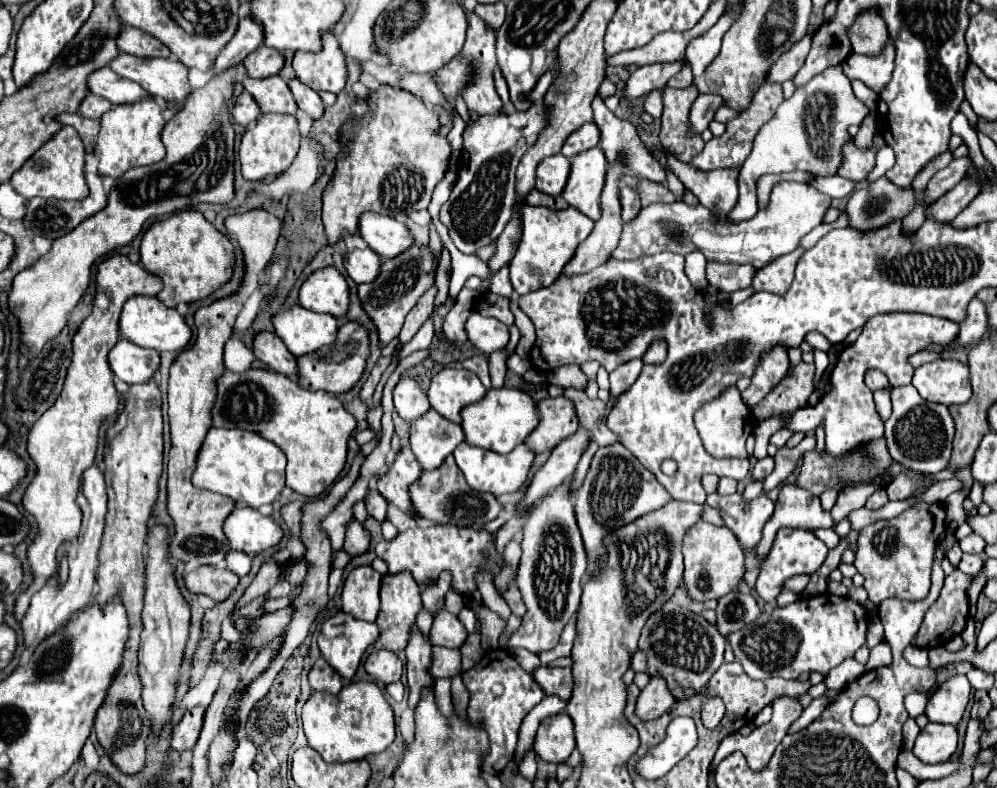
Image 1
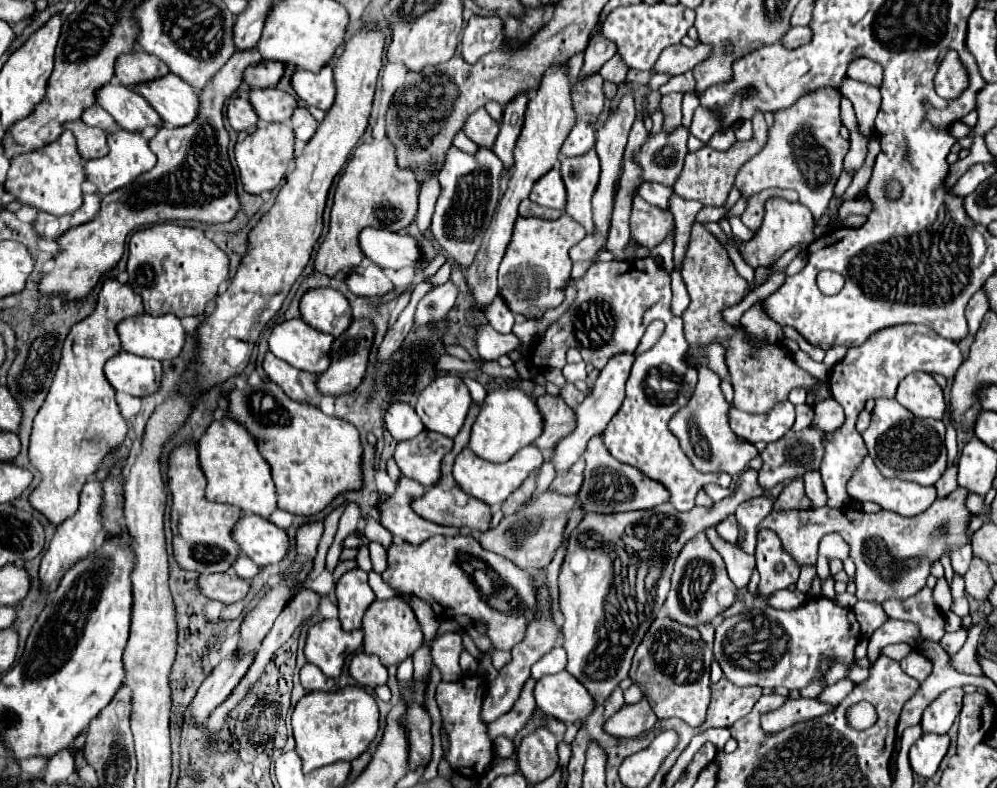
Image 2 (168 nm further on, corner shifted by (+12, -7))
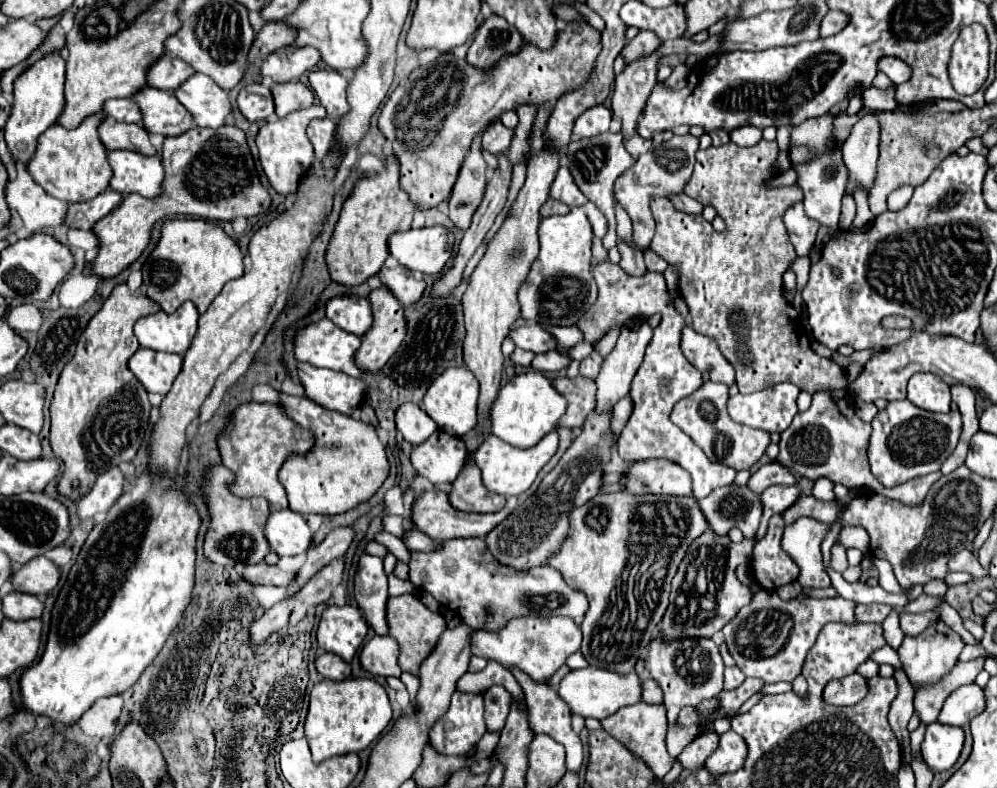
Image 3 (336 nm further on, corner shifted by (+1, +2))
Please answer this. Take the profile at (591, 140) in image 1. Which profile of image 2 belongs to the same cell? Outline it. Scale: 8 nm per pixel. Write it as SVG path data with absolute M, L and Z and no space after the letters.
M578 120L576 126L572 128L572 132L568 134L566 142L562 144L560 154L562 156L580 156L586 154L586 150L594 148L596 136L594 136L594 128L586 122L586 120Z

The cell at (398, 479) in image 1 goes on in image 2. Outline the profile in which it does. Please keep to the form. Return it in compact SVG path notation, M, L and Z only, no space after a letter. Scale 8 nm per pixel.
M402 476L396 482L396 492L376 504L382 526L388 528L394 534L394 538L406 540L410 544L420 544L436 534L444 534L444 536L460 534L462 530L428 522L410 508L410 502L422 494L424 494L424 486Z

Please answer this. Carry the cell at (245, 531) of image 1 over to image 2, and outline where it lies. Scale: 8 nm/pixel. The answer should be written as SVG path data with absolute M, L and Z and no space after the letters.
M244 514L232 528L232 538L258 566L280 562L288 550L286 532L256 514Z

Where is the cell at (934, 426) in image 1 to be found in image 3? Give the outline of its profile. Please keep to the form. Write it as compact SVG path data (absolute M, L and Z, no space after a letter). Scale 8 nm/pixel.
M891 401L883 411L879 411L871 423L873 431L869 437L869 447L867 447L867 457L869 457L869 467L871 473L885 485L885 487L895 487L901 485L909 479L915 479L919 475L927 475L933 471L939 471L943 461L953 453L959 435L961 435L961 413L959 411L949 411L949 413L929 413L919 407L915 407L911 401Z

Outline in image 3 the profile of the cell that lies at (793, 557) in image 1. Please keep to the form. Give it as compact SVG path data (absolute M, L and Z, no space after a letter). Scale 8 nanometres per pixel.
M773 515L765 537L759 539L753 549L751 575L755 583L759 583L759 587L767 591L775 591L781 585L795 581L799 575L799 567L781 547L783 529L785 529L783 517Z

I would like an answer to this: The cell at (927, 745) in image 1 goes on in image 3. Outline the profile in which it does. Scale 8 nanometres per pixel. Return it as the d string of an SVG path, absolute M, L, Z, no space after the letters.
M931 723L921 743L921 755L933 771L947 771L961 755L965 733L961 727Z

